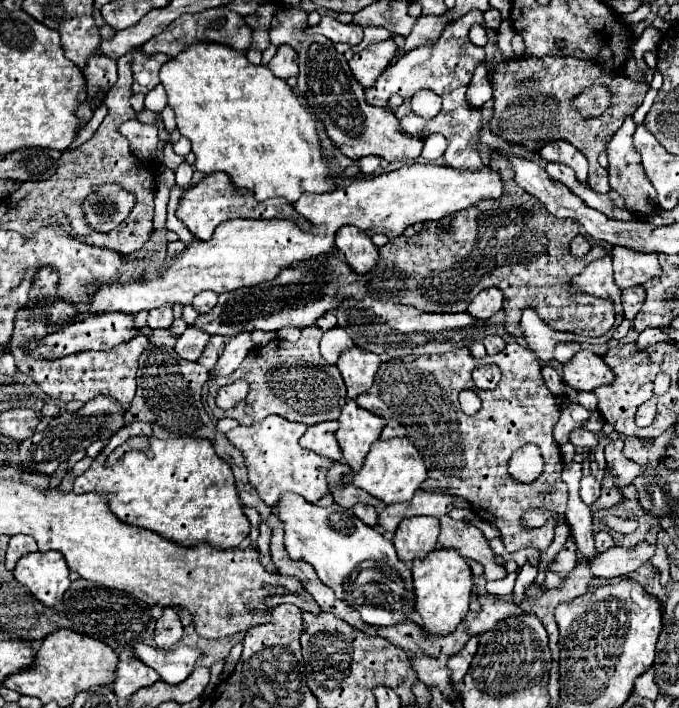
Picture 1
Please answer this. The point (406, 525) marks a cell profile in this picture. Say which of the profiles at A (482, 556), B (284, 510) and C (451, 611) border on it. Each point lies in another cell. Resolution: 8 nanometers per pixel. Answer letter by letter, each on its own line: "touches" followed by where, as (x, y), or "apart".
A: touches (439, 532)
B: touches (398, 555)
C: touches (423, 556)

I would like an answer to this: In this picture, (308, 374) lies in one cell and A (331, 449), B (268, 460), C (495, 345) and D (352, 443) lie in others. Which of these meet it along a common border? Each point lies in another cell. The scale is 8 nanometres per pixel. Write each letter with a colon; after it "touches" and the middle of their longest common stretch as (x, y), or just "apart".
A: touches (323, 421)
B: touches (270, 415)
C: apart
D: touches (341, 409)

